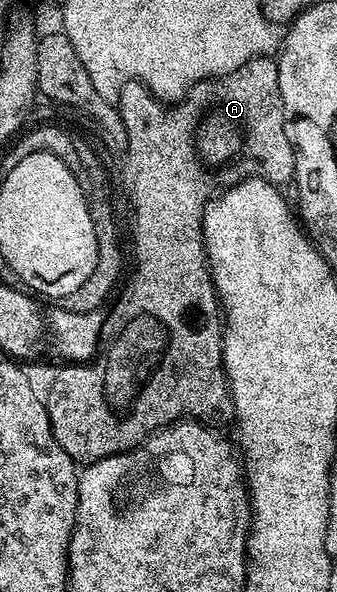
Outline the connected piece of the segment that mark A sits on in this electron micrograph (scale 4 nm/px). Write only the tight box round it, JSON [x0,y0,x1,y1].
[44,57,294,465]

